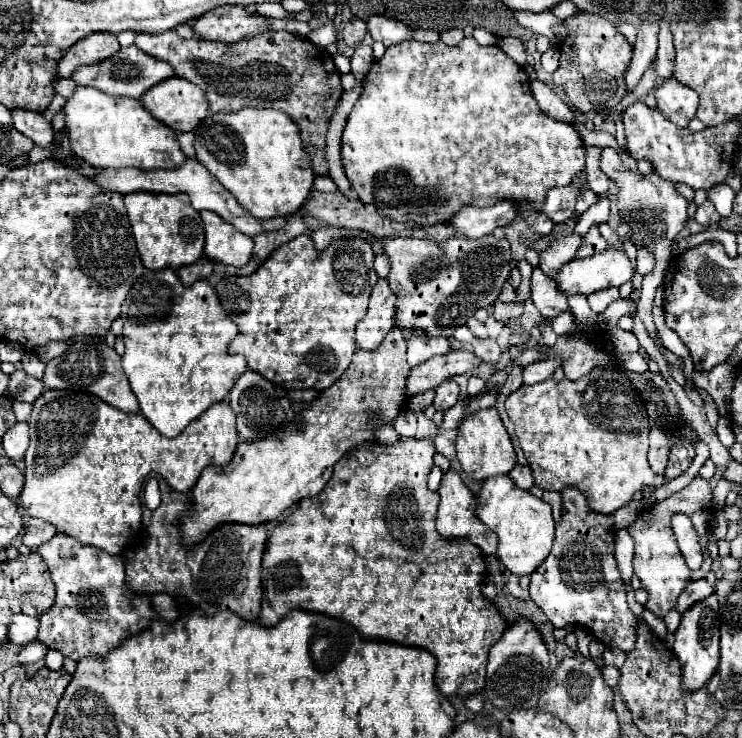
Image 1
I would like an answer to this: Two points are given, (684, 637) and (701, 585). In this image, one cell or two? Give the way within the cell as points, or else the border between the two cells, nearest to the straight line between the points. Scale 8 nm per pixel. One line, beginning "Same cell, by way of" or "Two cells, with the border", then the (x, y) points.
Two cells, with the border (682, 617), (695, 604), (700, 604), (705, 598), (714, 593)

